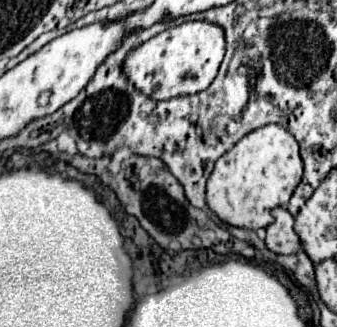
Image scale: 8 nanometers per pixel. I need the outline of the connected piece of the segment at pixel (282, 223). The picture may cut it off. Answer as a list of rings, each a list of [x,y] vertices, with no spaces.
[[[287,208],[273,210],[275,222],[267,228],[265,246],[275,254],[295,254],[301,248],[301,240],[293,230],[293,216]]]

